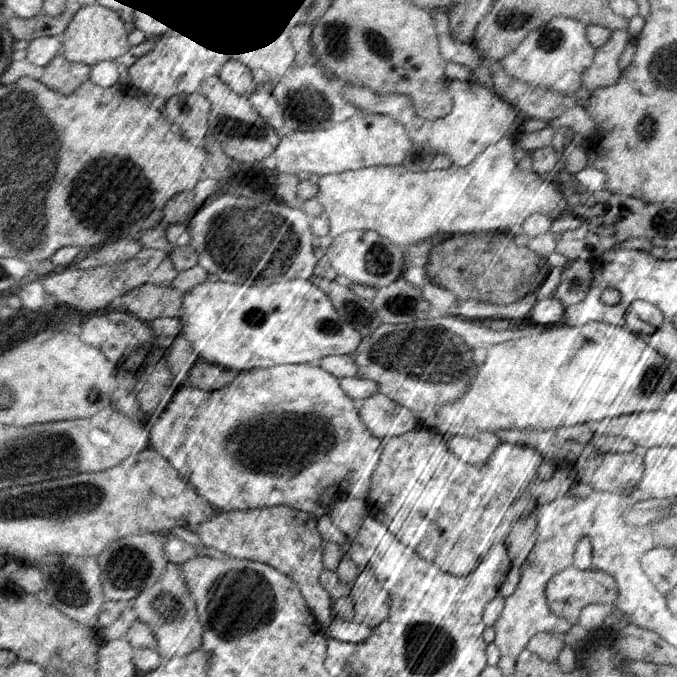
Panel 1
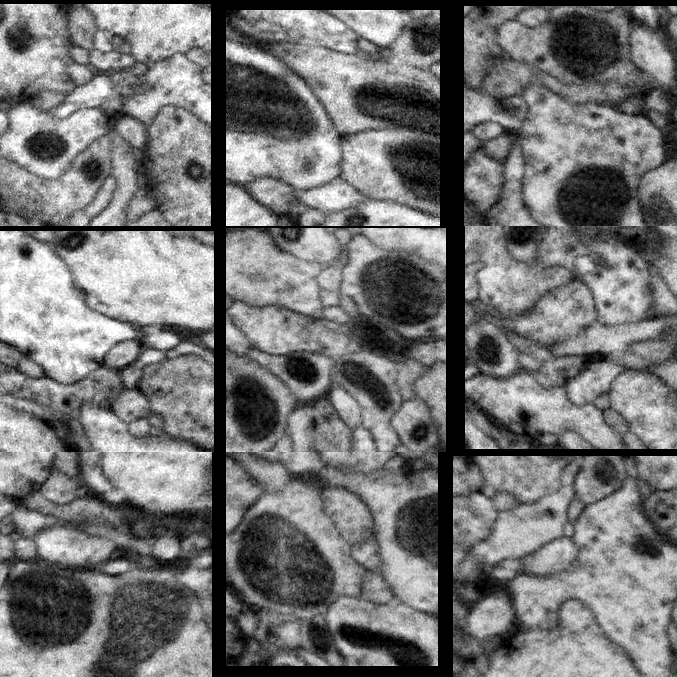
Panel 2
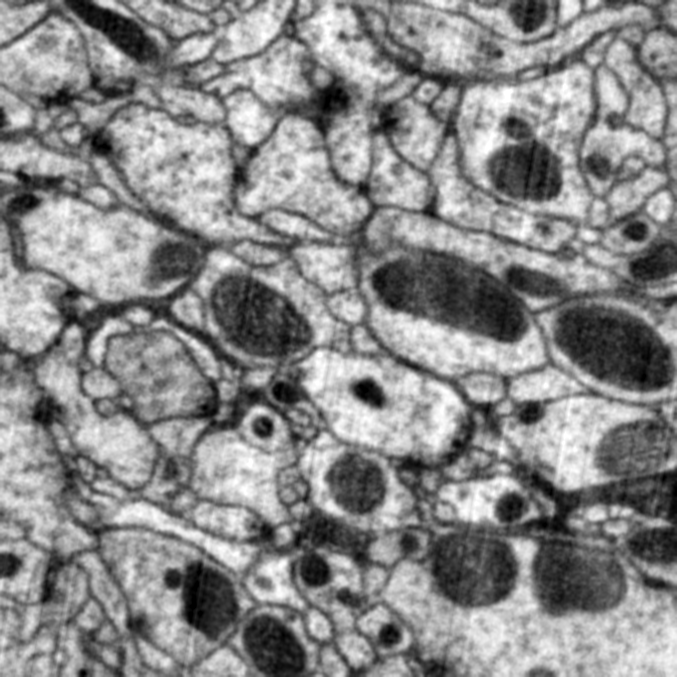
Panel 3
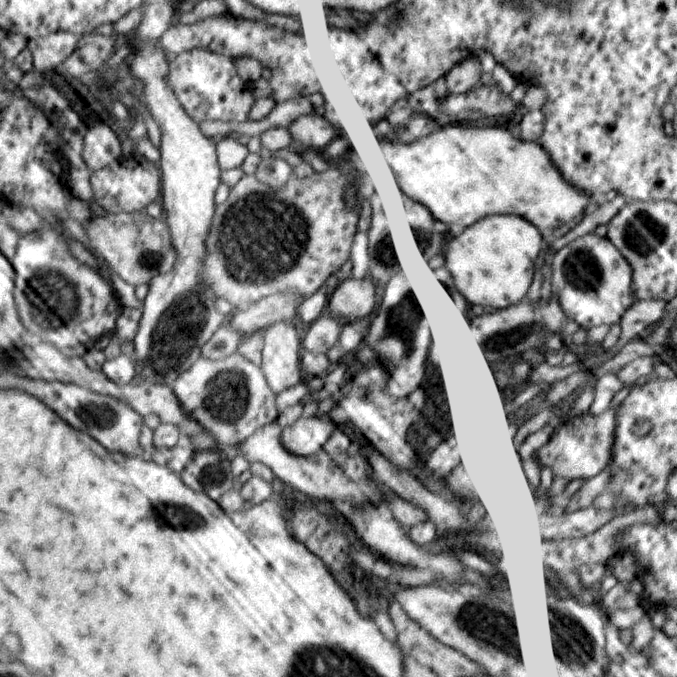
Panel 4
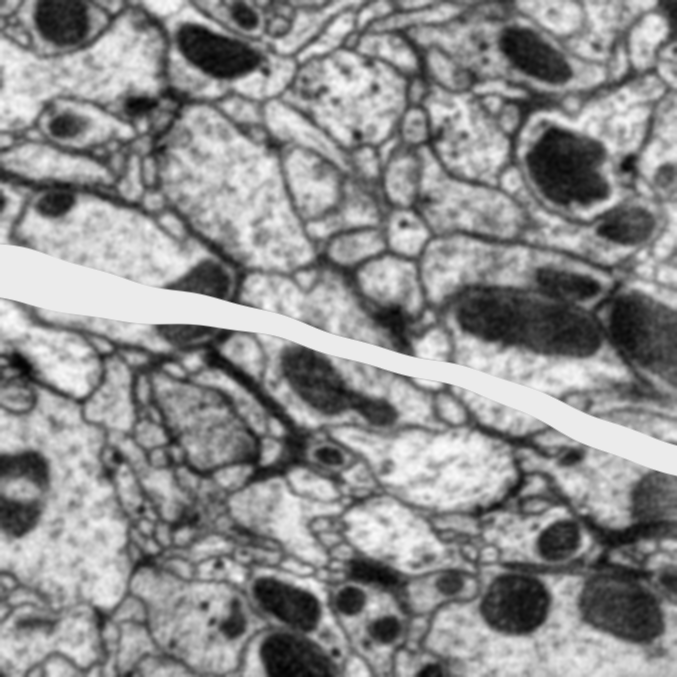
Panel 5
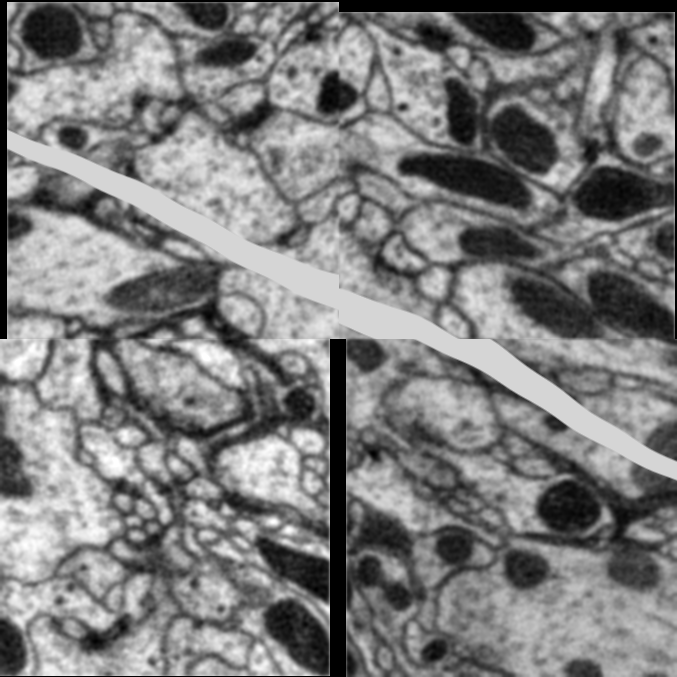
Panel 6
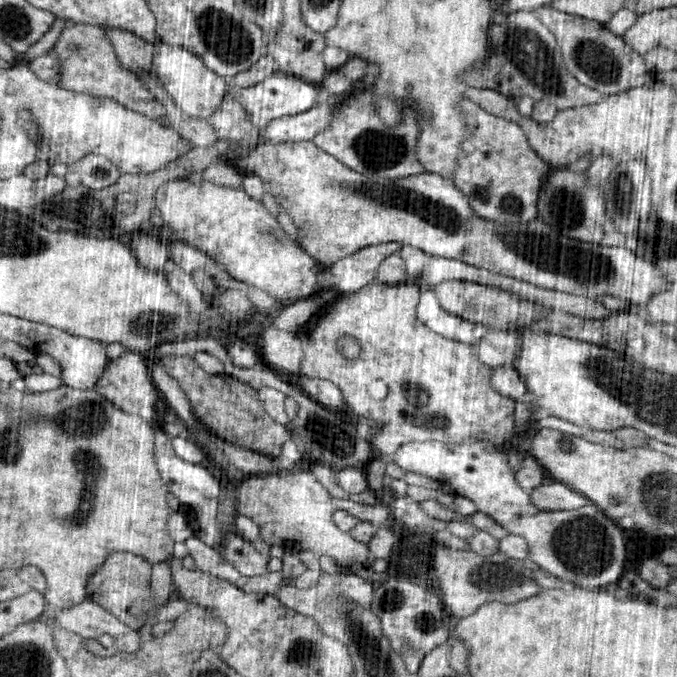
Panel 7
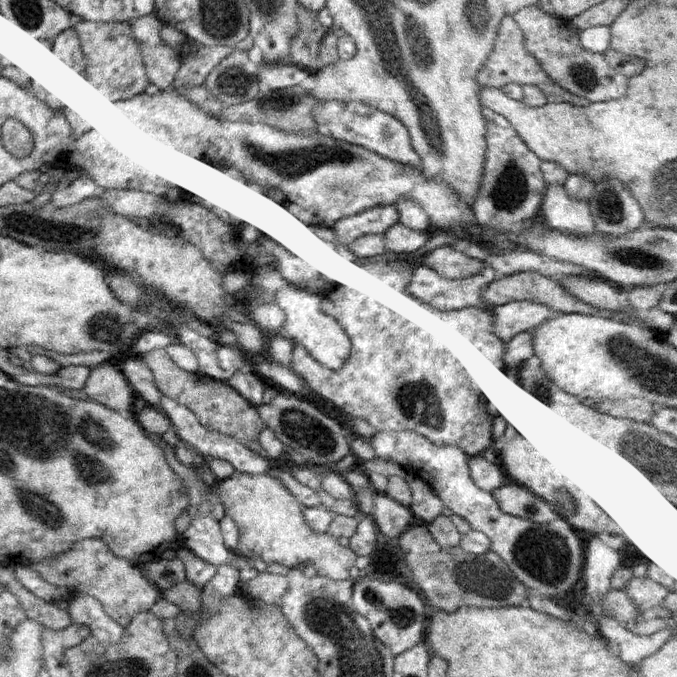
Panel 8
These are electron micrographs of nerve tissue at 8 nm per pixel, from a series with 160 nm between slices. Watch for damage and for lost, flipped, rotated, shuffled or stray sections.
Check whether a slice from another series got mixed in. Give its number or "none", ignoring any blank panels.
4

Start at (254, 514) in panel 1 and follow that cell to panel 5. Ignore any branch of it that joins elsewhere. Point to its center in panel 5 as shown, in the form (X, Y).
(613, 237)

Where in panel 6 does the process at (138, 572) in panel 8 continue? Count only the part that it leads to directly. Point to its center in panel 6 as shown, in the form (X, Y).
(95, 569)

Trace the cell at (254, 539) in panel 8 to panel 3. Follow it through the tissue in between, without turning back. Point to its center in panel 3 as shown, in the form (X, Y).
(225, 470)

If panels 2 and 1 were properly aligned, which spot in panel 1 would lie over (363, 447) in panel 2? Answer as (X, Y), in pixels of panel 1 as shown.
(220, 69)

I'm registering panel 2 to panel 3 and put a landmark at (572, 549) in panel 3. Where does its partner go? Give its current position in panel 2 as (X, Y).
(150, 589)

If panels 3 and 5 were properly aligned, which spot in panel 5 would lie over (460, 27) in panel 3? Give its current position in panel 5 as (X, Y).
(516, 44)

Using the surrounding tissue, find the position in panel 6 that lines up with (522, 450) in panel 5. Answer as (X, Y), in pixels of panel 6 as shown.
(507, 403)

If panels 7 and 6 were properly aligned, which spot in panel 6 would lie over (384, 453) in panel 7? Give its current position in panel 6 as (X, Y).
(355, 418)

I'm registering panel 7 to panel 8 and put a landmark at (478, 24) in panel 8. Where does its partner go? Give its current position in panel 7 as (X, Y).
(499, 34)

